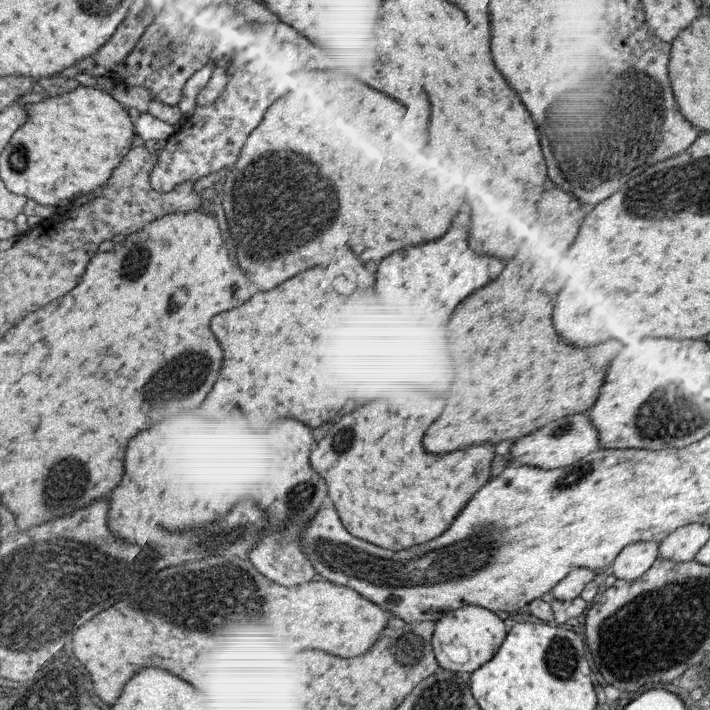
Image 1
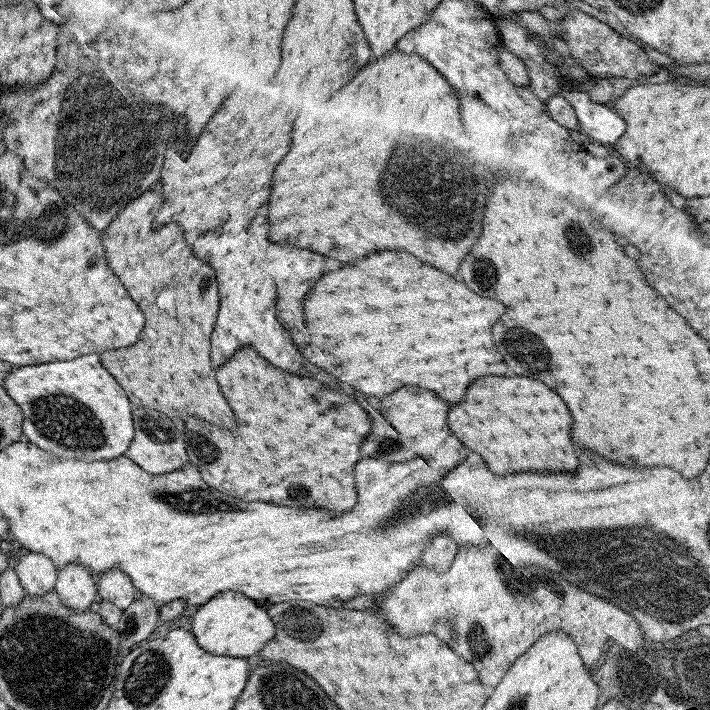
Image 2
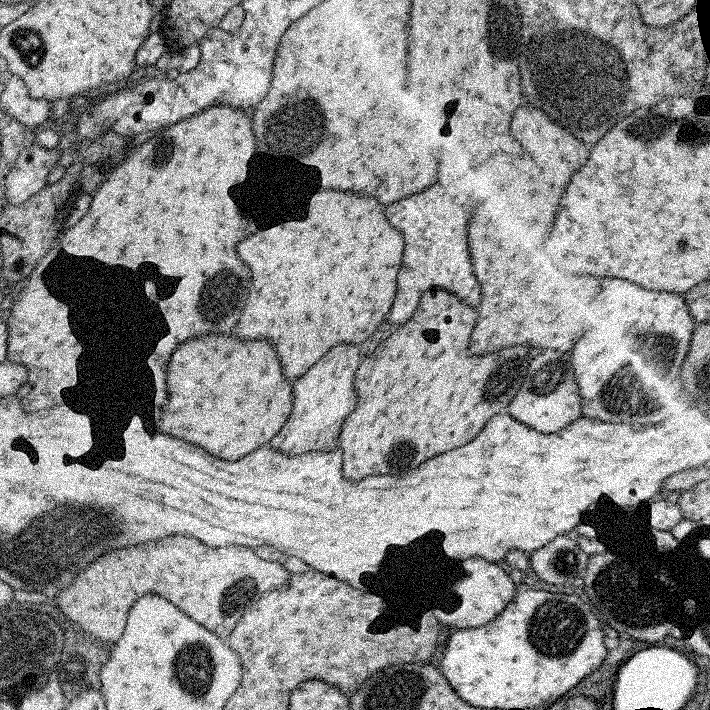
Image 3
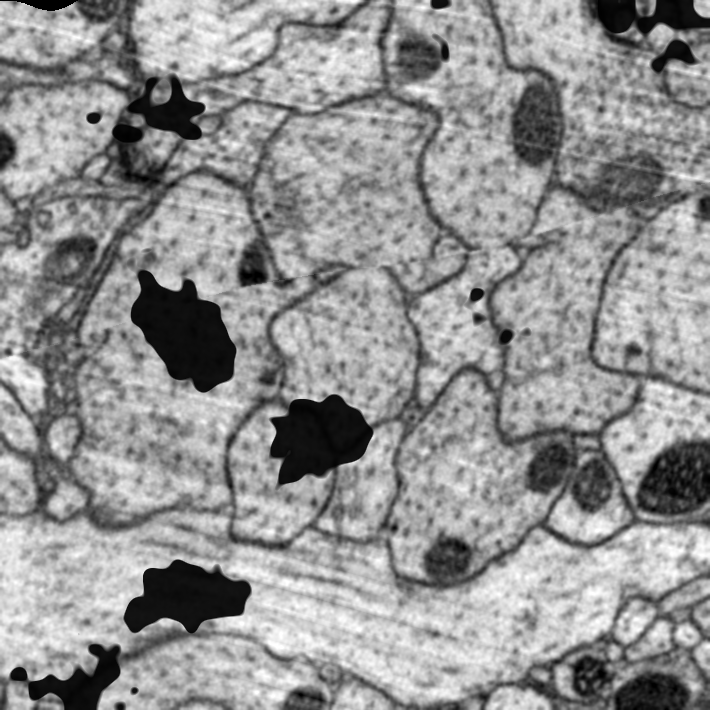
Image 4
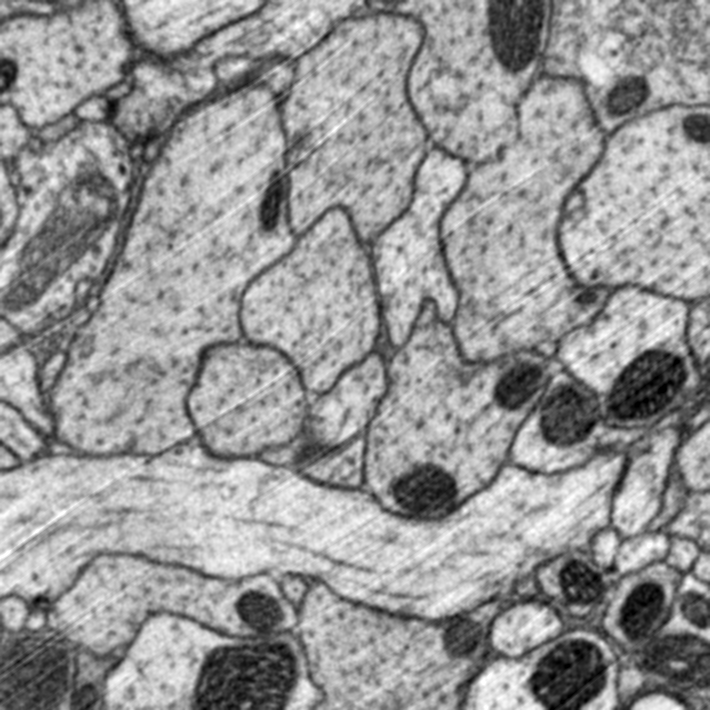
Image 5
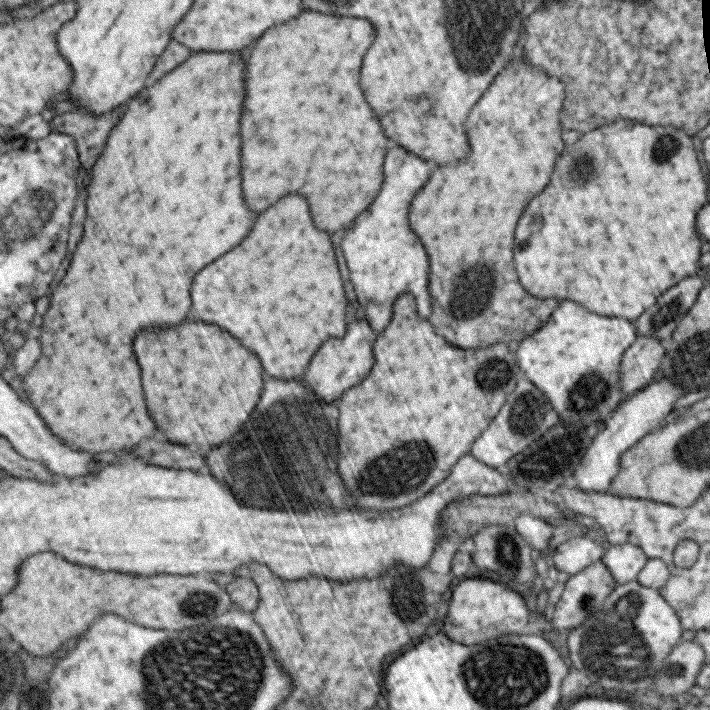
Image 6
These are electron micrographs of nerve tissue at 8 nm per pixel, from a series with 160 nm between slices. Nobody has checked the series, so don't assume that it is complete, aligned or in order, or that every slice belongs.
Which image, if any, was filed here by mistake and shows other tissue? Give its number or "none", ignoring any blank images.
none

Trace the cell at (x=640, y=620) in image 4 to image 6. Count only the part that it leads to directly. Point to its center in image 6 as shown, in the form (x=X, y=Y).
(x=639, y=414)

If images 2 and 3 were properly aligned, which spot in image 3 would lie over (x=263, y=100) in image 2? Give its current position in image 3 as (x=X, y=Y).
(x=467, y=17)

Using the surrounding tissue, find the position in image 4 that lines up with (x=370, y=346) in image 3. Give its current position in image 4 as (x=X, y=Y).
(x=395, y=438)

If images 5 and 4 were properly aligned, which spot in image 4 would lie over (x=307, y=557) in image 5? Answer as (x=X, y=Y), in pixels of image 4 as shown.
(x=339, y=639)

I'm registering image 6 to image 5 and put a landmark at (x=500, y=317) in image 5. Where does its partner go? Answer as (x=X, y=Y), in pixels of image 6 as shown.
(x=473, y=324)

